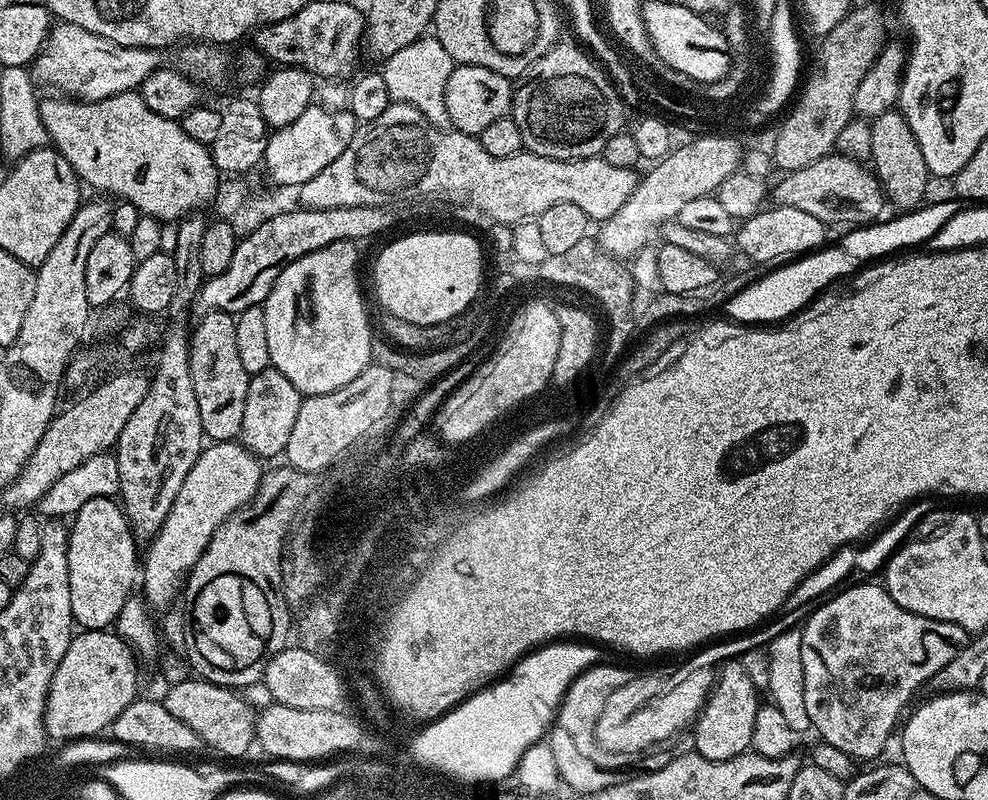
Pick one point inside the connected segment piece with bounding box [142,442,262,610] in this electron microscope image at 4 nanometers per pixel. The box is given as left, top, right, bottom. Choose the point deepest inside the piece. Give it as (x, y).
(226, 474)

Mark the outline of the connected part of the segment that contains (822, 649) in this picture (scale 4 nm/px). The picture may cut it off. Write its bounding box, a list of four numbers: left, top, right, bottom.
[802,582,970,762]

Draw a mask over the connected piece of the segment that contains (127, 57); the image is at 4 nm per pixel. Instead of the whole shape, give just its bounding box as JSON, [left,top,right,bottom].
[30,23,161,100]

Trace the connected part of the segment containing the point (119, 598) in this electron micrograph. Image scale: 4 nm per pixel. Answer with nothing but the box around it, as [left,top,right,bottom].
[68,496,138,630]

